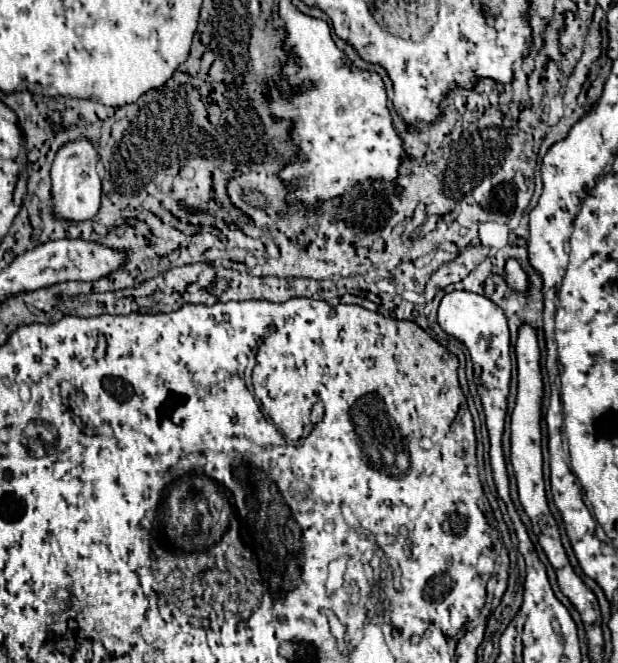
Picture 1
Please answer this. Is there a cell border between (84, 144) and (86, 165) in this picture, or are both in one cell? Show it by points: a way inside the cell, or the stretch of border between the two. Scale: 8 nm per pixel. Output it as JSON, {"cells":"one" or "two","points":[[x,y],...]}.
{"cells":"one","points":[[84,155]]}

